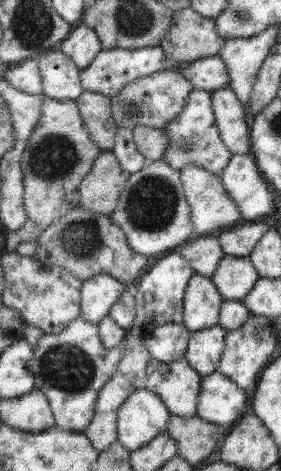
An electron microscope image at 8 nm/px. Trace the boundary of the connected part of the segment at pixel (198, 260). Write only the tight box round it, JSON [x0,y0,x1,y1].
[177,235,224,278]

